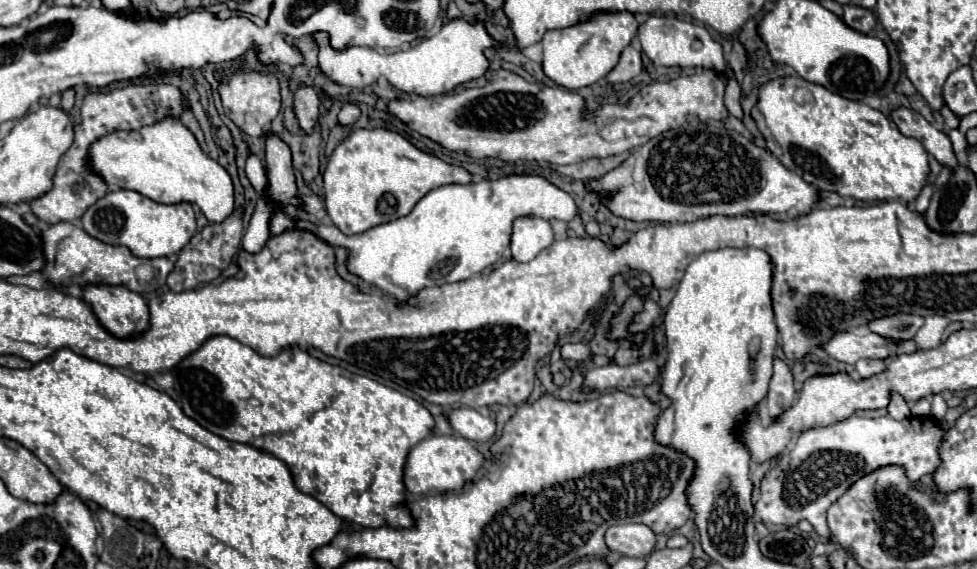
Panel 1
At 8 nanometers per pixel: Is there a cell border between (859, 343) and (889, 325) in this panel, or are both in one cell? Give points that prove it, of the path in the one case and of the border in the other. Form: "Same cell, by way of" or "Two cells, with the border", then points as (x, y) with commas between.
Two cells, with the border (866, 330), (879, 334), (882, 338), (887, 338), (890, 342), (895, 343), (914, 339)

